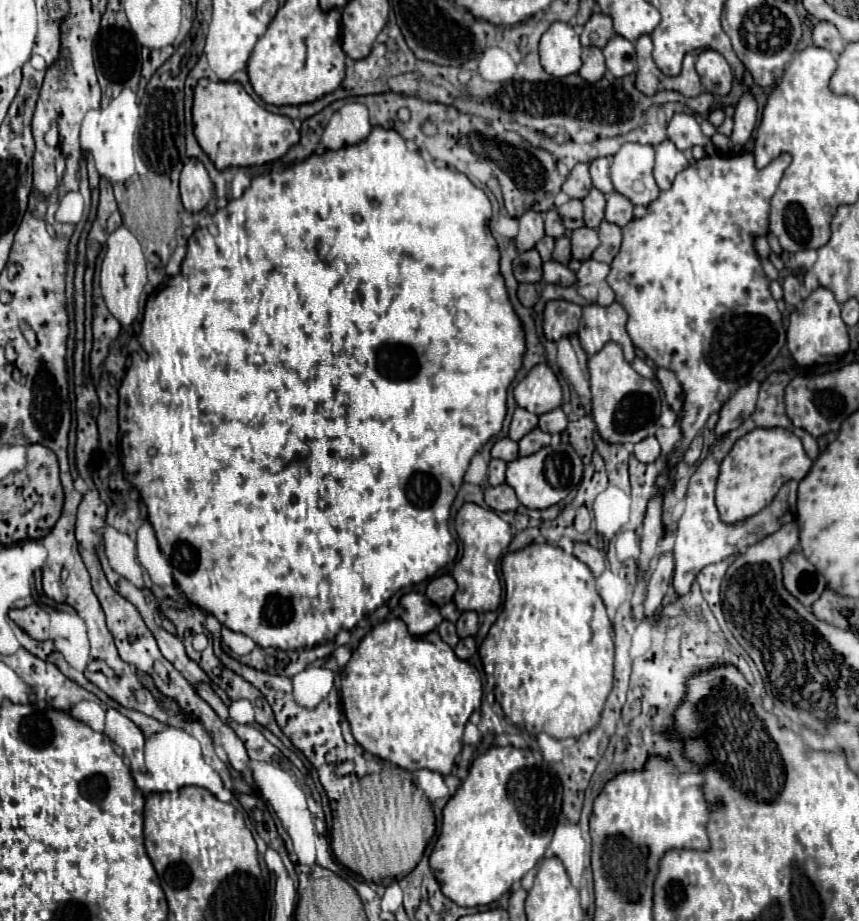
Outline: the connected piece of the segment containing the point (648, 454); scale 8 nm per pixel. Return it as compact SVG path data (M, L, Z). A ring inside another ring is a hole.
M647 437L647 439L639 441L639 443L635 445L633 455L635 455L641 463L651 463L651 461L655 461L655 459L659 457L659 443L657 443L657 439L655 439L655 437Z

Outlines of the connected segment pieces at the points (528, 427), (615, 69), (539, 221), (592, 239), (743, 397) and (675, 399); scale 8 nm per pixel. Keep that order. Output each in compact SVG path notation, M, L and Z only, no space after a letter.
M517 407L515 413L513 413L513 419L511 419L511 425L509 425L509 439L513 441L519 441L523 435L527 435L529 431L533 431L537 427L537 415Z
M615 35L603 47L603 55L605 55L607 71L611 71L611 75L623 77L623 75L631 75L635 71L635 59L633 59L635 45L631 41Z
M527 211L519 217L519 233L515 237L515 247L519 253L529 251L535 247L535 243L543 237L543 217L541 213Z
M581 227L581 229L575 229L571 233L571 253L573 253L573 259L579 259L579 261L589 259L597 245L599 245L597 233L593 229L589 229L589 227Z
M751 379L747 387L739 387L739 391L735 391L735 395L731 395L731 399L725 401L725 405L719 411L719 421L715 427L717 437L737 429L755 411L759 385L761 383L757 379Z
M657 369L657 379L661 383L661 389L665 391L665 399L671 405L671 409L675 413L681 413L683 407L683 393L681 393L681 385L675 379L675 375L667 369Z

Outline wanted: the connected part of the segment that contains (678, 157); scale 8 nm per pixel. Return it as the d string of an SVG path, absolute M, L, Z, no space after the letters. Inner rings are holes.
M669 139L655 147L655 169L653 177L659 189L669 189L675 175L689 167L689 161L683 151L679 151Z

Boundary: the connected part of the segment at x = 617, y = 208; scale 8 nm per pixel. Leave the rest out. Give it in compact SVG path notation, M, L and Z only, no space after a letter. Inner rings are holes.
M613 193L607 201L607 209L605 209L605 221L615 223L619 227L625 227L629 221L633 219L633 203L629 199L625 199L619 193Z

